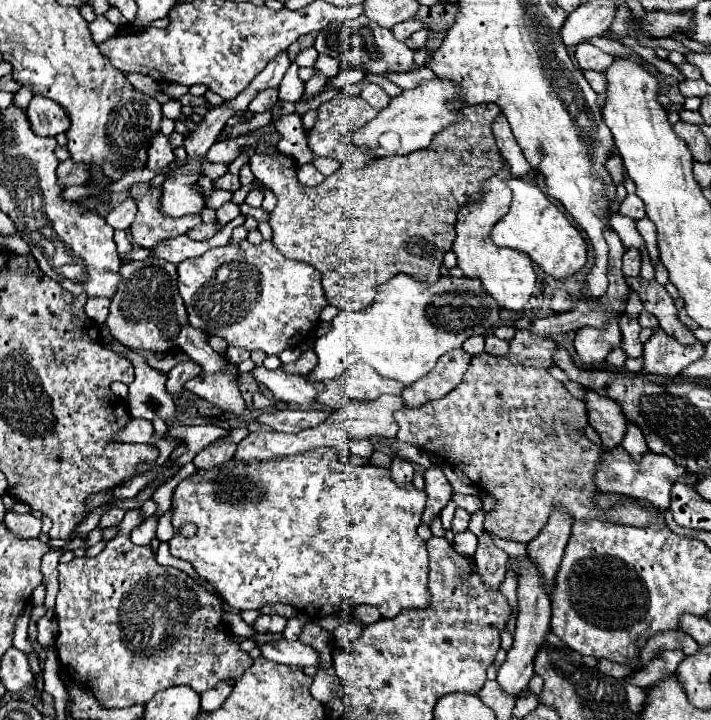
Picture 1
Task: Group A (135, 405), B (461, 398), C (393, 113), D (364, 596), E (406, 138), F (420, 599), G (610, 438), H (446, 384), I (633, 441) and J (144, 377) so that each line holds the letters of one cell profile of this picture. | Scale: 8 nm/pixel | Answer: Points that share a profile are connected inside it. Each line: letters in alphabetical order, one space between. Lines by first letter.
A J
B
C E
D F
G
H
I

